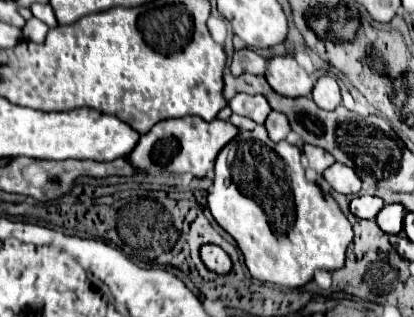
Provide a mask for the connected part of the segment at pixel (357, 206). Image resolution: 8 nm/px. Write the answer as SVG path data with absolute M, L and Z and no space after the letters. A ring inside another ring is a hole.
M365 195L365 197L355 197L353 201L351 201L351 205L349 205L349 209L351 209L351 213L355 215L355 217L359 217L359 219L375 219L375 215L383 209L383 201L379 199L379 197L369 197L369 195Z

